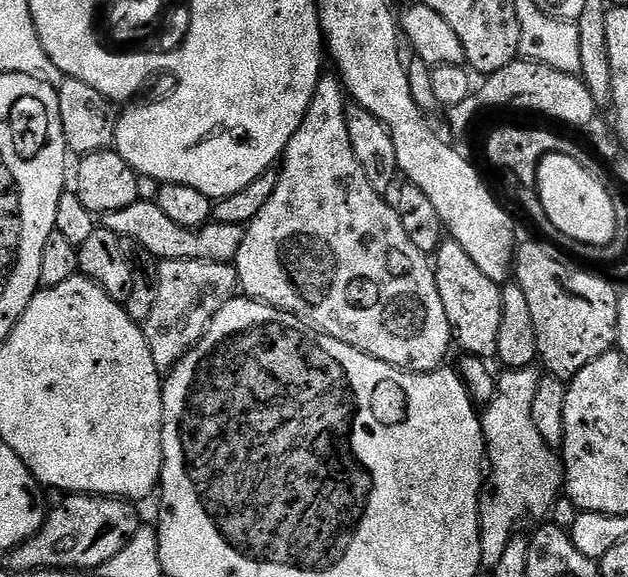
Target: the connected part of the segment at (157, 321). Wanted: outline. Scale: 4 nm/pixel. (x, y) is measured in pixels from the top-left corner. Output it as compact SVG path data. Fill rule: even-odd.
M161 260L156 267L156 280L157 301L142 326L158 369L169 371L205 335L212 319L235 294L237 273L229 262Z

